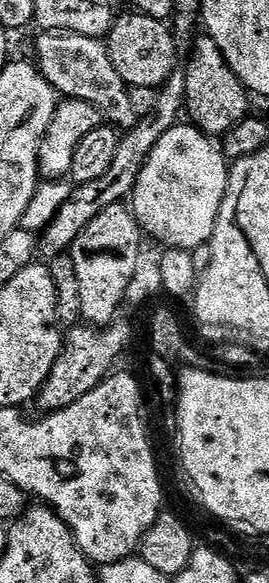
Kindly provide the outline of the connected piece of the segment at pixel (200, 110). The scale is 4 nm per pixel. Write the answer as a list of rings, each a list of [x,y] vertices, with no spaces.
[[[196,35],[193,43],[195,45],[191,48],[191,57],[188,58],[187,68],[183,72],[187,99],[185,112],[188,117],[191,115],[190,123],[203,131],[205,136],[222,138],[249,114],[249,93],[229,66],[225,54],[221,54],[221,46],[217,46],[211,36]]]

